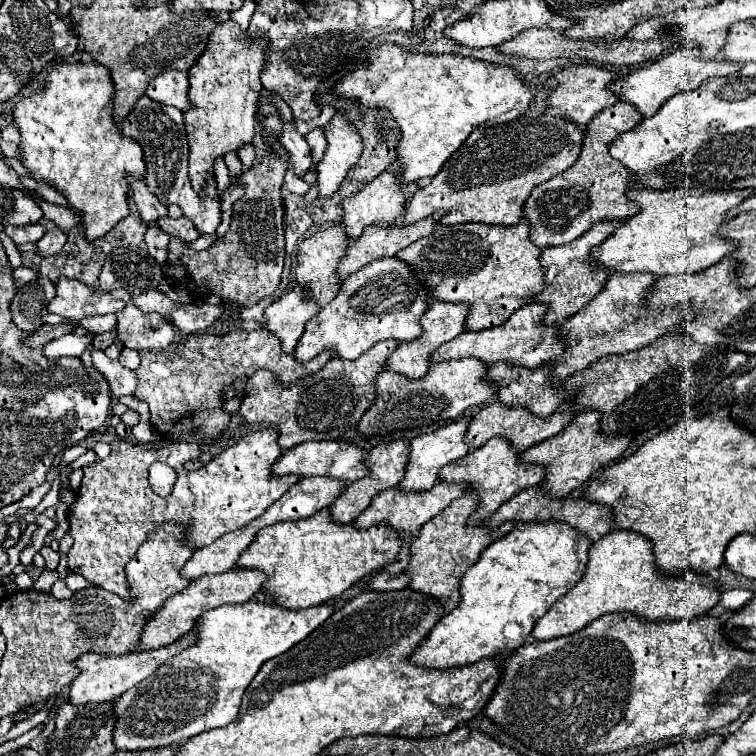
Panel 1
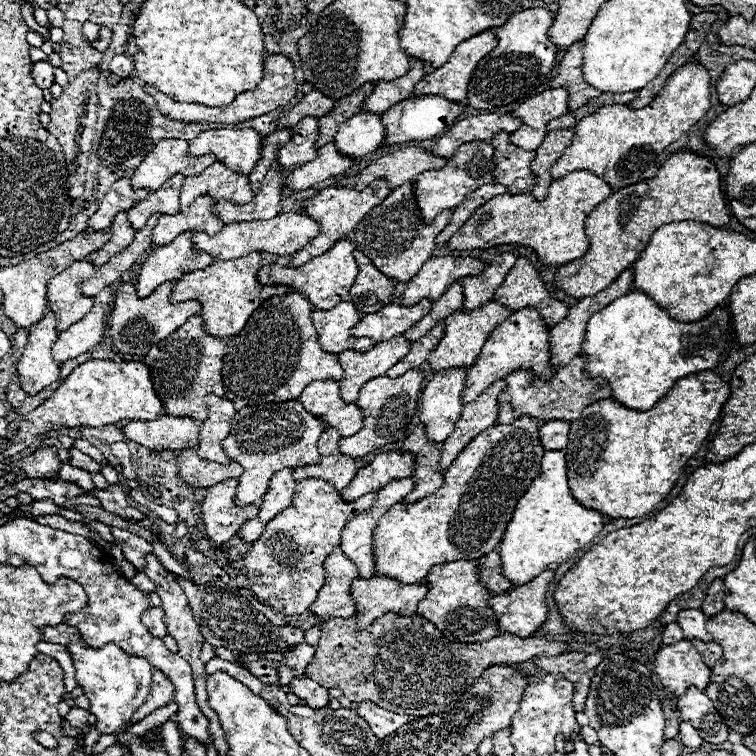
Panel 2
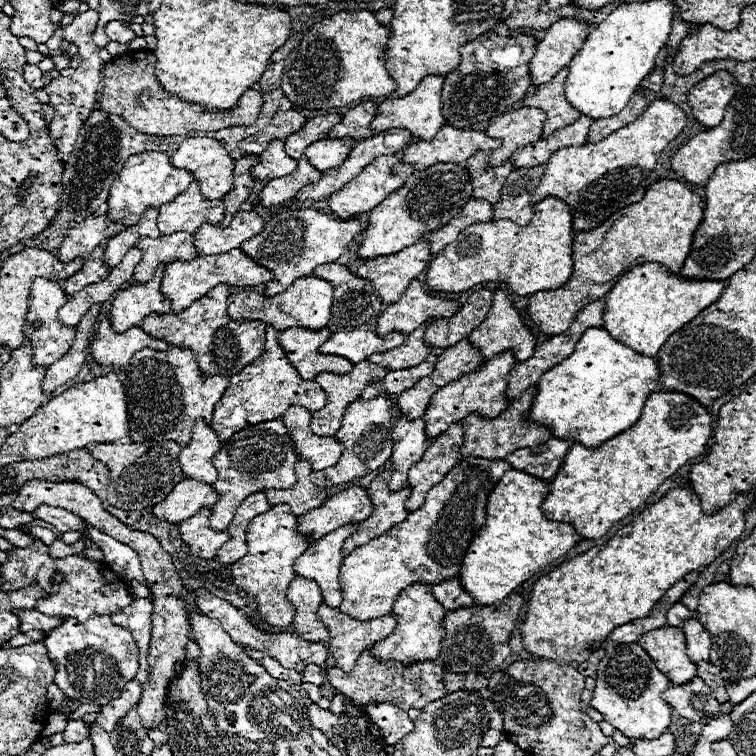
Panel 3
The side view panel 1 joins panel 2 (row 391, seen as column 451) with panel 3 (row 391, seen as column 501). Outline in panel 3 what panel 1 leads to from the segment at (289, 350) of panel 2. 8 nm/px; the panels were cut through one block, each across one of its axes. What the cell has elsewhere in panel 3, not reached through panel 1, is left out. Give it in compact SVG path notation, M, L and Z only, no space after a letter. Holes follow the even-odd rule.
M266 326L266 342L264 342L264 354L256 358L256 362L248 364L242 372L230 376L228 390L224 392L222 400L216 404L214 418L210 422L212 430L218 434L220 440L230 438L236 430L242 430L250 424L276 420L286 412L288 406L300 404L312 412L326 406L326 392L320 388L314 380L300 378L298 370L290 366L286 352L282 350L278 342L278 330L274 326Z

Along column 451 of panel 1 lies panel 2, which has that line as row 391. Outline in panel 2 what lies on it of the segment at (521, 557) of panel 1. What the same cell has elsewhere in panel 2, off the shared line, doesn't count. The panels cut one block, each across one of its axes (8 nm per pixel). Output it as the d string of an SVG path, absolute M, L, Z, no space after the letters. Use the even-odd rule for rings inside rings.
M630 290L620 300L614 300L610 306L602 308L588 320L586 336L582 342L582 354L588 356L586 372L588 376L602 376L612 386L612 398L632 410L648 410L652 408L672 386L676 380L690 376L692 372L712 370L718 366L722 354L728 354L734 346L736 334L732 328L730 312L726 306L716 306L708 316L696 322L678 322L668 316L664 308L660 308L650 296L638 290Z

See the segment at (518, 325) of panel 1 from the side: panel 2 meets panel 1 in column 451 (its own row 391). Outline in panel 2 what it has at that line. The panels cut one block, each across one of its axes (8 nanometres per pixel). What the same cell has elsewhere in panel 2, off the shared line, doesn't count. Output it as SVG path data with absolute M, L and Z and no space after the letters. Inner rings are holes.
M400 334L396 338L390 338L388 342L374 344L374 348L364 354L356 350L344 350L342 354L338 354L340 366L344 368L344 378L340 380L344 402L356 402L362 384L370 378L384 376L390 366L394 366L408 354L410 346L412 342Z

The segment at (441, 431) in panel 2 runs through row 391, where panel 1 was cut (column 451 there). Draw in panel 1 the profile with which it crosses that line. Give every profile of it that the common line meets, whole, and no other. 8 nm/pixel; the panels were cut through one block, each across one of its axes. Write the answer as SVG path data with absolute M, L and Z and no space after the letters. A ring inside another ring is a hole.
M462 418L462 420L456 420L452 424L446 424L446 426L440 426L438 432L432 432L432 434L424 434L424 436L418 436L410 442L410 452L408 452L408 464L406 464L406 474L404 478L400 480L398 484L398 490L402 492L424 492L428 488L434 486L436 478L438 478L438 470L454 460L460 460L462 456L466 456L468 448L464 444L464 434L468 430L468 422L470 418Z

